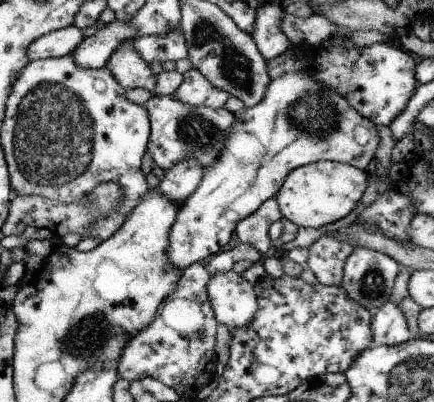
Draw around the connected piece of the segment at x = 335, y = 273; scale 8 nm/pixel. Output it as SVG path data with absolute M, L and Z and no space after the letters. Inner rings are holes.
M335 233L323 234L309 248L305 267L313 271L321 285L340 286L344 279L344 265L355 247L342 242Z

